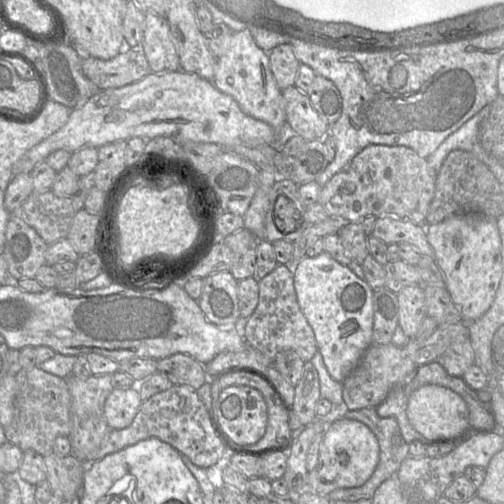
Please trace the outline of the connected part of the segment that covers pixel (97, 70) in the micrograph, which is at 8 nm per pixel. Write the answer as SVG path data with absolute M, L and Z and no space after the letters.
M125 48L112 59L83 59L82 71L99 89L118 88L134 83L152 72L140 48Z

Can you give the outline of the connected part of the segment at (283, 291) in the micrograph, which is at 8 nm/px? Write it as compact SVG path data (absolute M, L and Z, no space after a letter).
M279 264L259 280L259 300L256 309L246 320L245 341L269 360L282 350L295 352L305 362L318 353L314 332L303 314L294 287L293 264Z

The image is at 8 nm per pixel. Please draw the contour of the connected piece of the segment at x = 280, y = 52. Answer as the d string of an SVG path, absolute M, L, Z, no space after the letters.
M281 44L268 52L271 72L280 89L294 86L300 62L288 44Z

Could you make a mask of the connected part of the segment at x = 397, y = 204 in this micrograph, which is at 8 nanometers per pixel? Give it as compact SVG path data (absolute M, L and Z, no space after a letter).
M372 144L322 186L318 203L331 217L342 217L349 223L366 216L392 214L415 224L424 224L435 194L436 174L437 171L429 167L427 158L410 148Z

